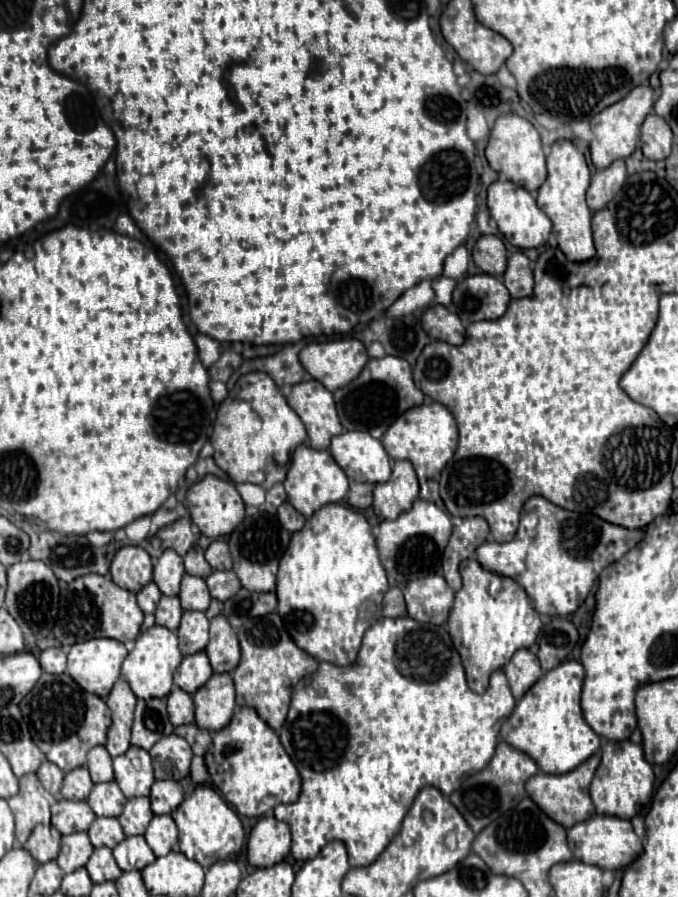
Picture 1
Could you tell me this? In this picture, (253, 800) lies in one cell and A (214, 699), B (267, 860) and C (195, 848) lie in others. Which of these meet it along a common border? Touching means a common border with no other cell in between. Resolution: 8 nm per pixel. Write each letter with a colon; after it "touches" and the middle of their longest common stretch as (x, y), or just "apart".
A: touches (229, 720)
B: touches (262, 816)
C: touches (226, 800)

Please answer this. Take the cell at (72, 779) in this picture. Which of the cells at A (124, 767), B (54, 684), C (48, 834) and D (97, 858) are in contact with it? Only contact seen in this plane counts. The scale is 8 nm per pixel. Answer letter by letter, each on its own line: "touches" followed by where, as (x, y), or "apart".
A: apart
B: touches (75, 768)
C: apart
D: apart

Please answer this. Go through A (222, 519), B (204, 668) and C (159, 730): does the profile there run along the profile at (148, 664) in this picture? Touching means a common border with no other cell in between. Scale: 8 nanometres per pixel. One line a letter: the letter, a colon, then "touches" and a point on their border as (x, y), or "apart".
A: apart
B: touches (175, 670)
C: touches (151, 699)

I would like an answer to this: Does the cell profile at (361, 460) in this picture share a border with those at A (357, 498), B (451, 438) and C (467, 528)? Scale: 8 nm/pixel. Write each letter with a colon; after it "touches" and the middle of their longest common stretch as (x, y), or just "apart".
A: touches (362, 482)
B: touches (385, 450)
C: apart

